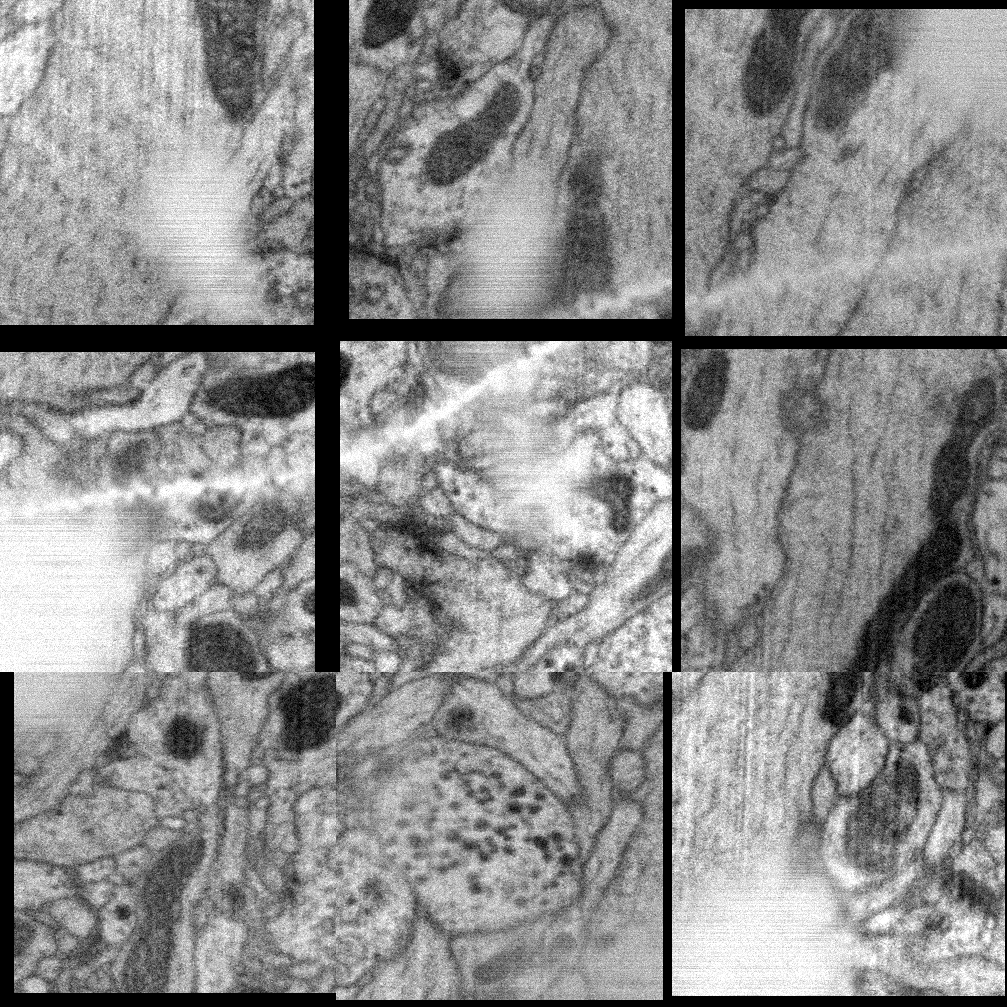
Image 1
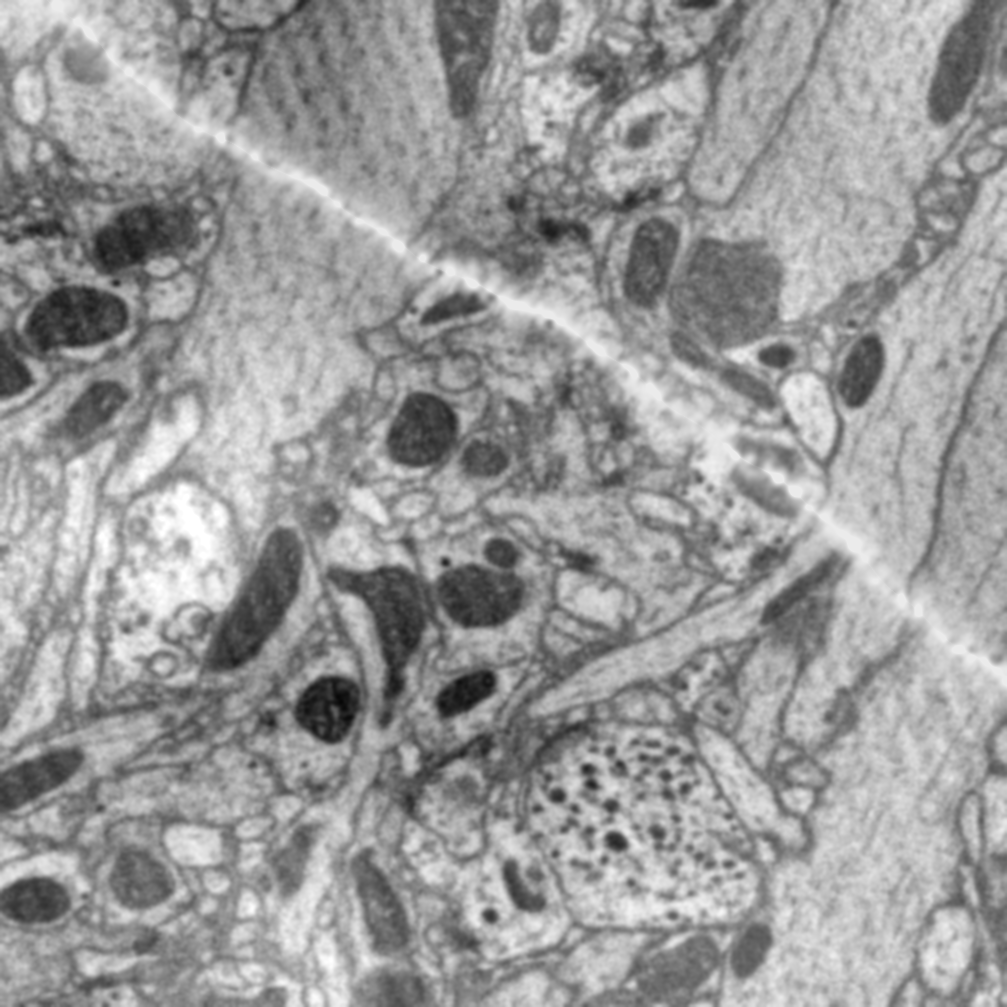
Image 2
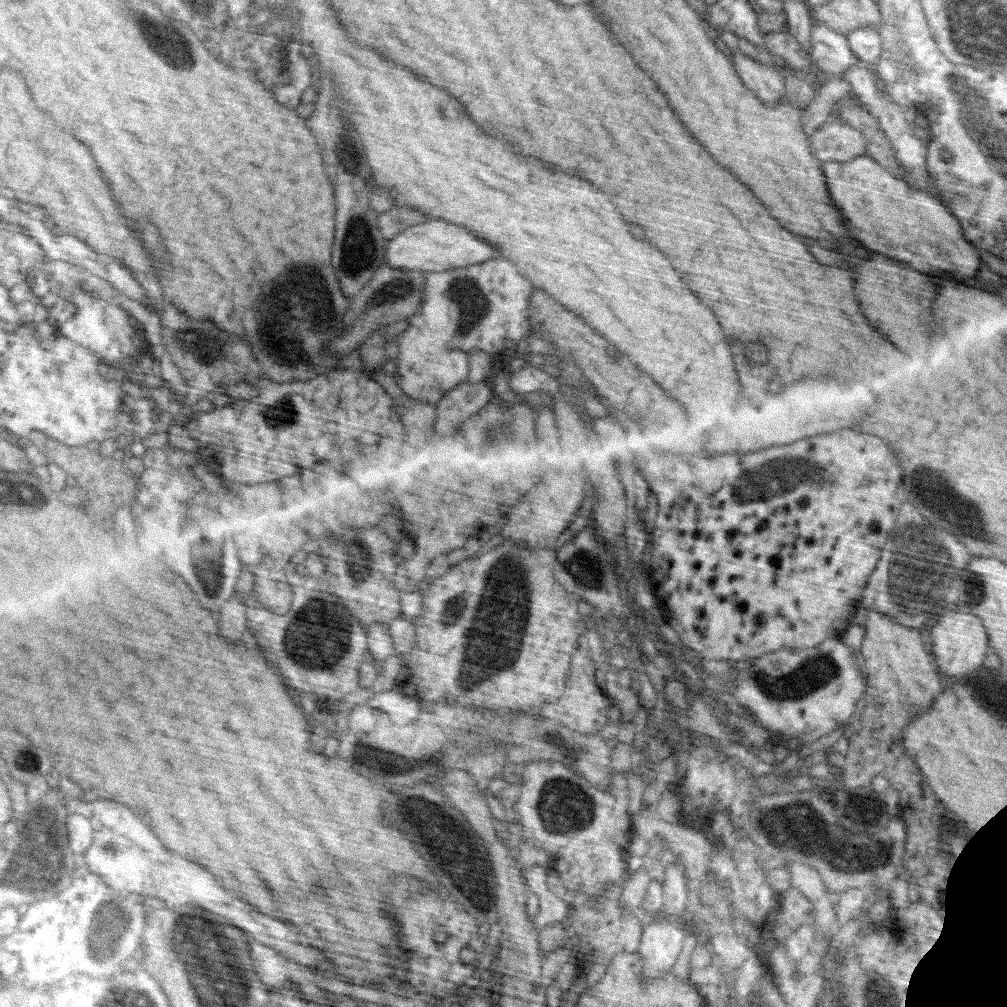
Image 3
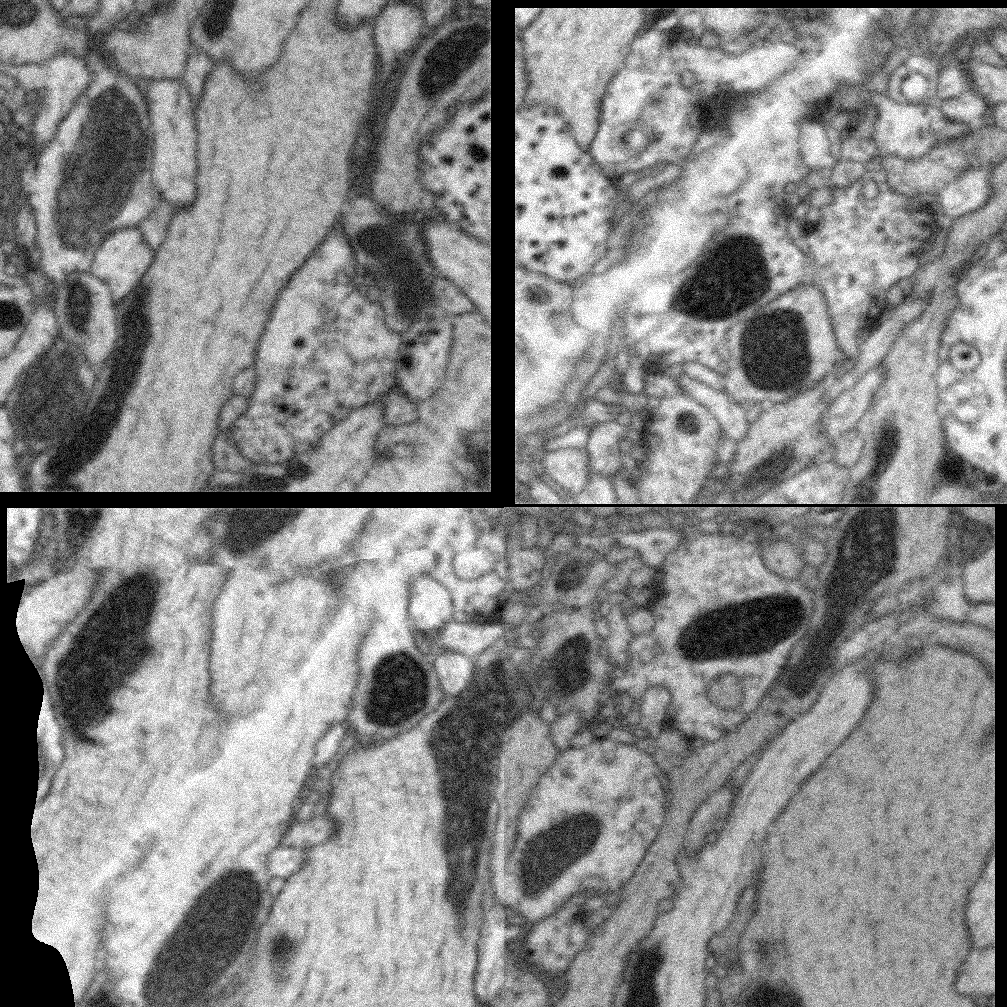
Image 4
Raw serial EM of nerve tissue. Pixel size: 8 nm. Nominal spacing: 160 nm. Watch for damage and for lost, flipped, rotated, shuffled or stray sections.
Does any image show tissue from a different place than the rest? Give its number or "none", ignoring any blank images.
none

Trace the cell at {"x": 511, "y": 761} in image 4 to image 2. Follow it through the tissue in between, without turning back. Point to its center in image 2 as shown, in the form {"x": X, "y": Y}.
{"x": 780, "y": 35}

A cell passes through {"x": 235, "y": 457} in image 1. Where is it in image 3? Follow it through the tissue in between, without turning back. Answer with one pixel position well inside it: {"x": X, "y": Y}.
{"x": 274, "y": 591}

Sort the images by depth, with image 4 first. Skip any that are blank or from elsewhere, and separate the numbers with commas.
4, 1, 2, 3

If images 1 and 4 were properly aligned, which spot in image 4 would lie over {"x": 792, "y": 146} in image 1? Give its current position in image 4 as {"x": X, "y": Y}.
{"x": 262, "y": 872}

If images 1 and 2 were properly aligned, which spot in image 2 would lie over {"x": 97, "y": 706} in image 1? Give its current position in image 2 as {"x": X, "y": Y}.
{"x": 242, "y": 669}

